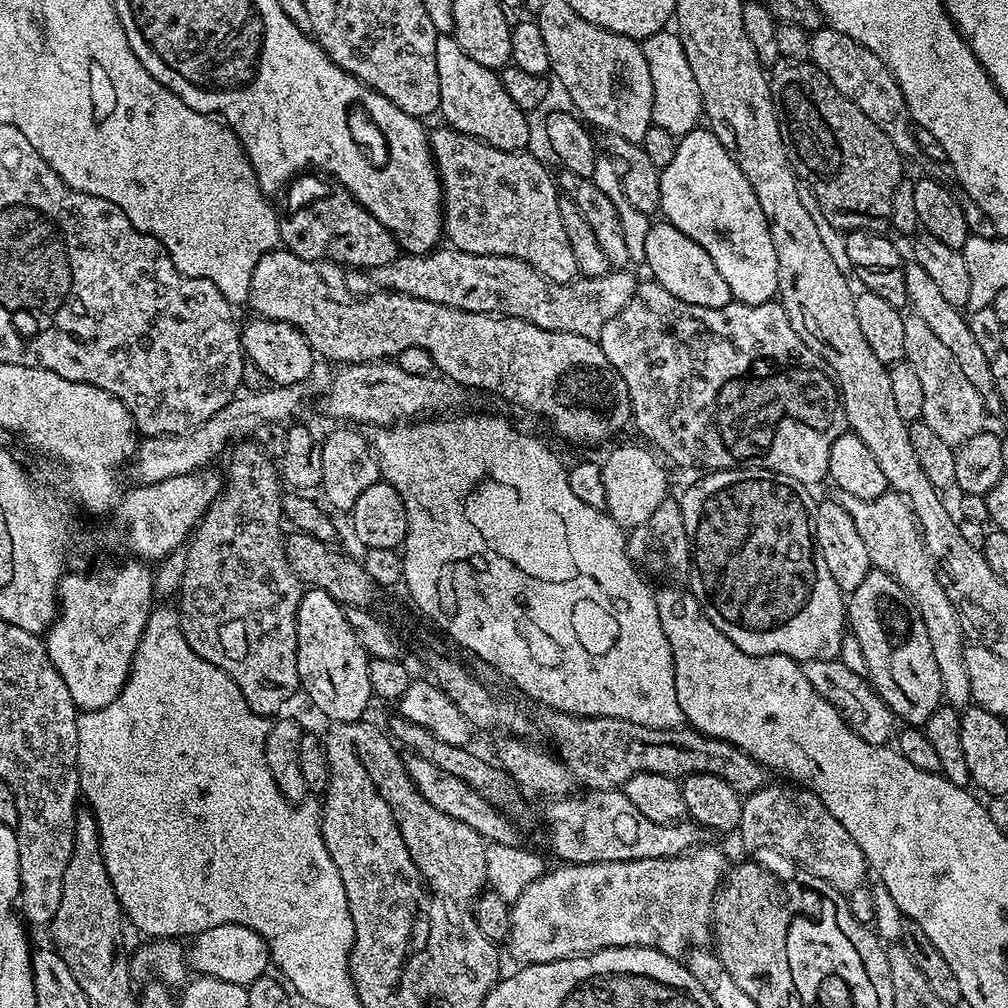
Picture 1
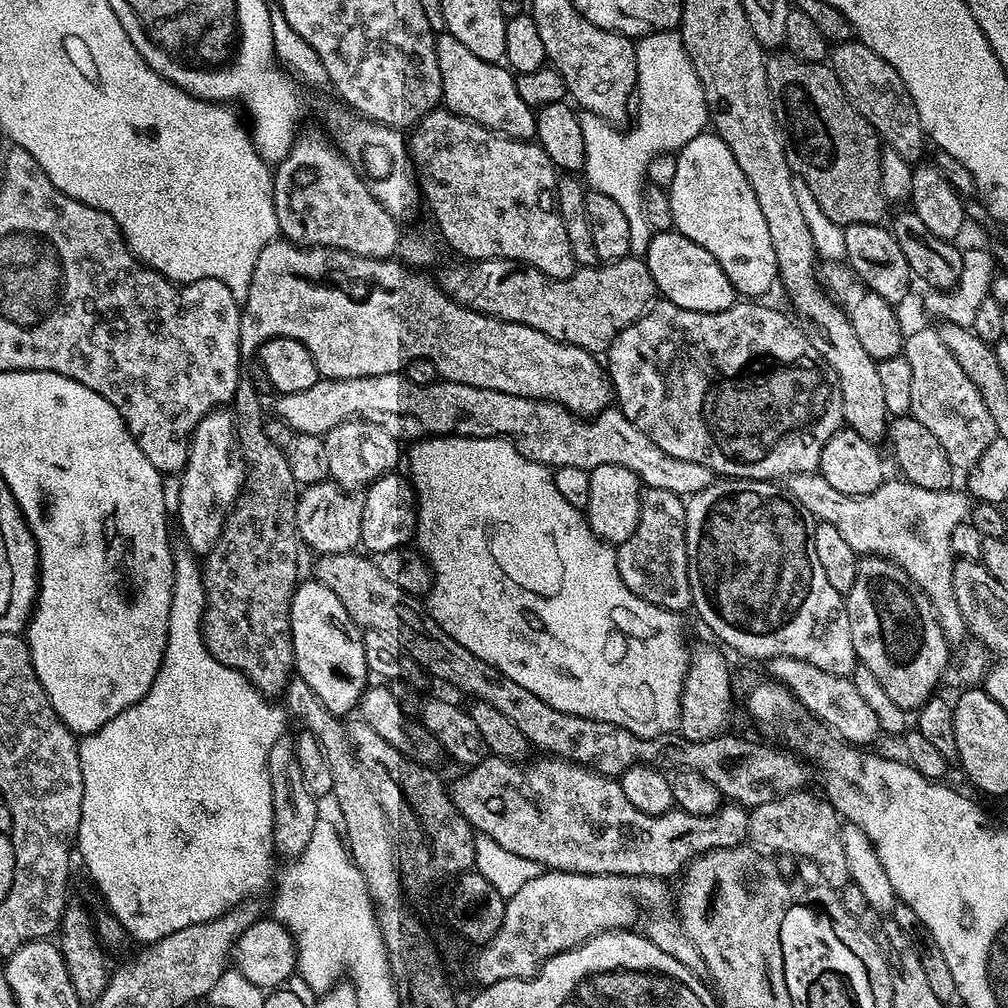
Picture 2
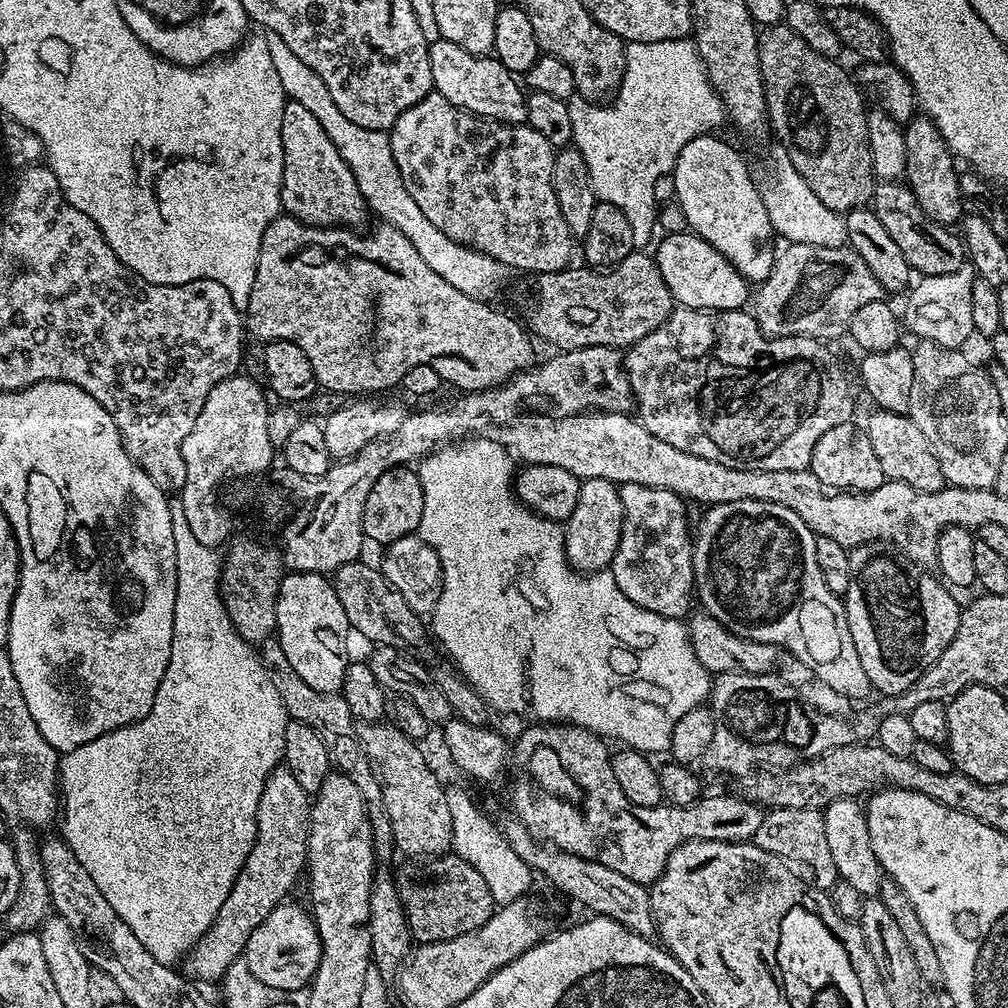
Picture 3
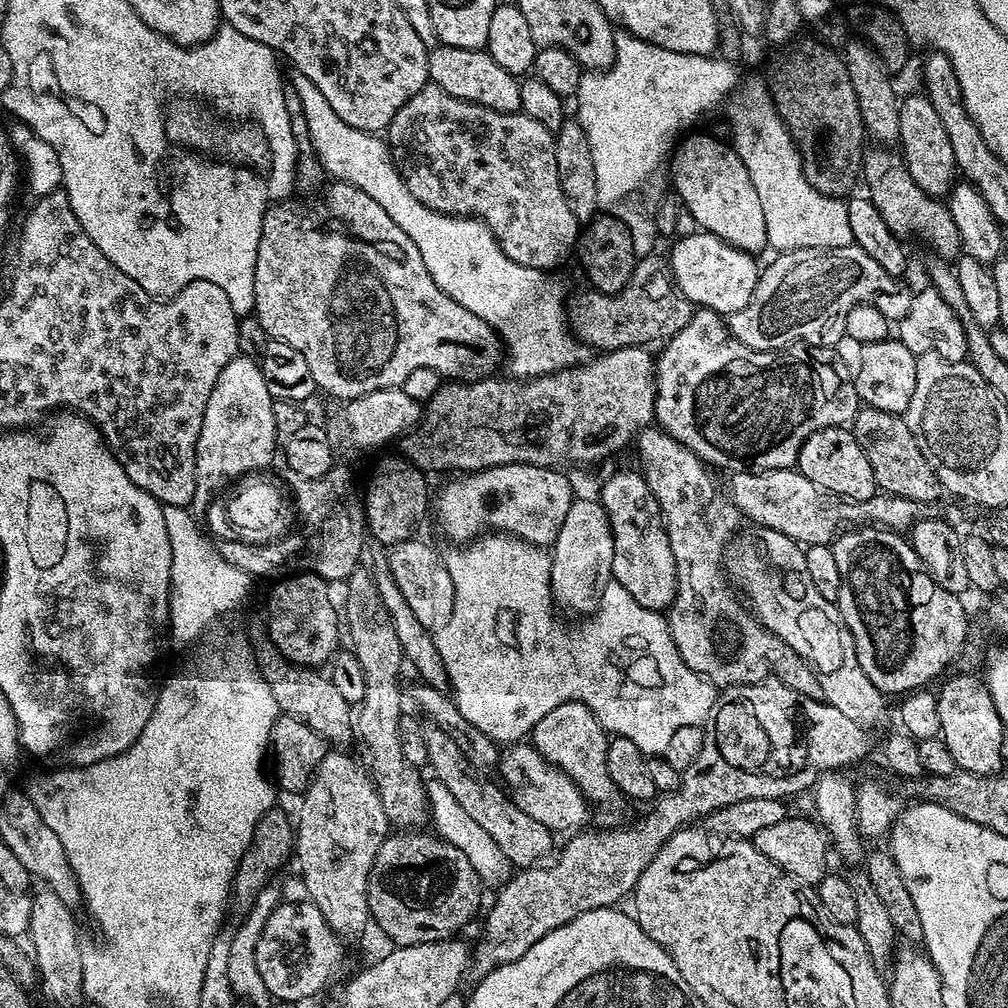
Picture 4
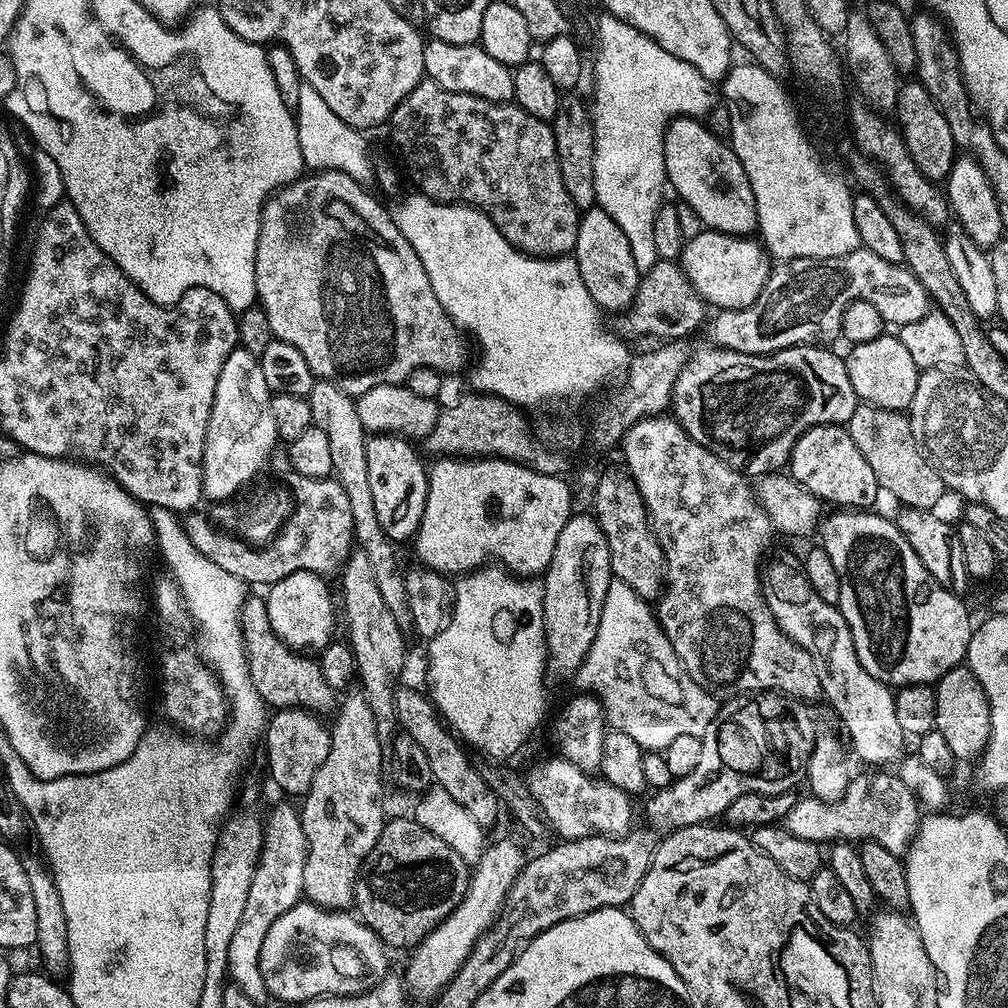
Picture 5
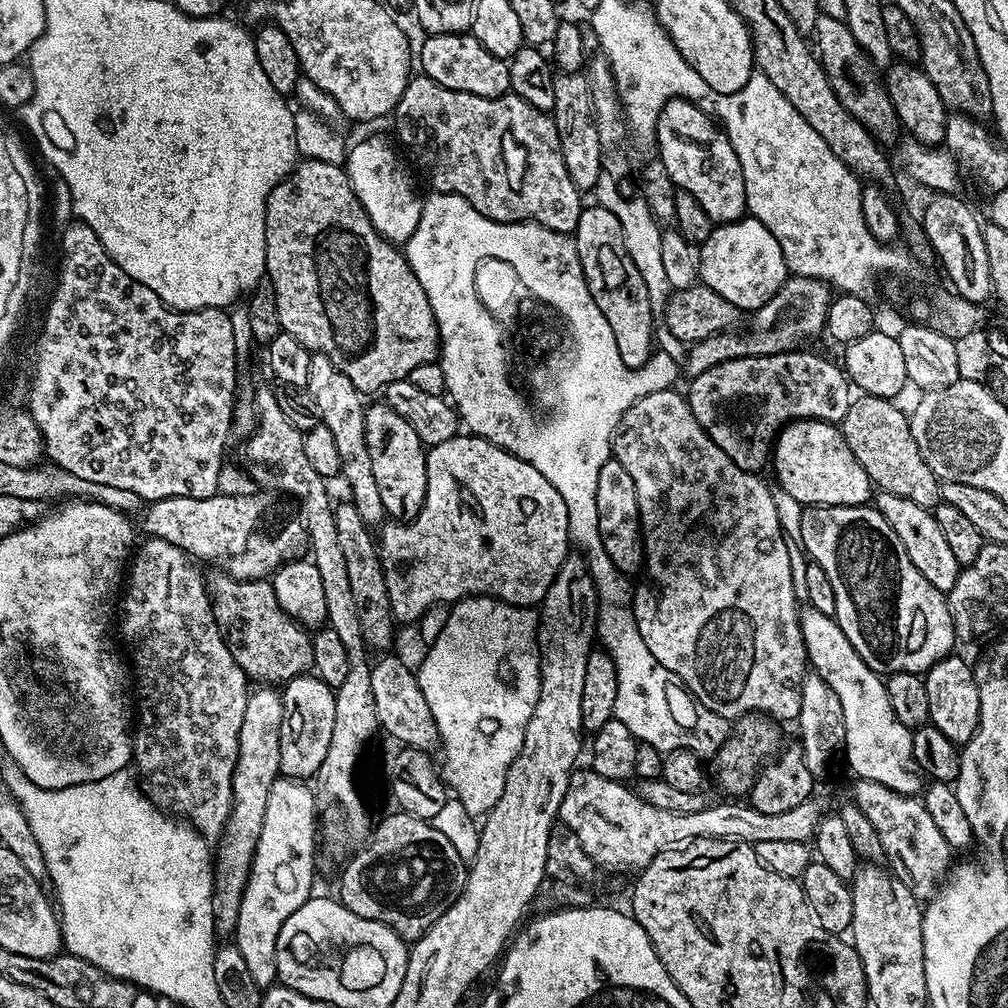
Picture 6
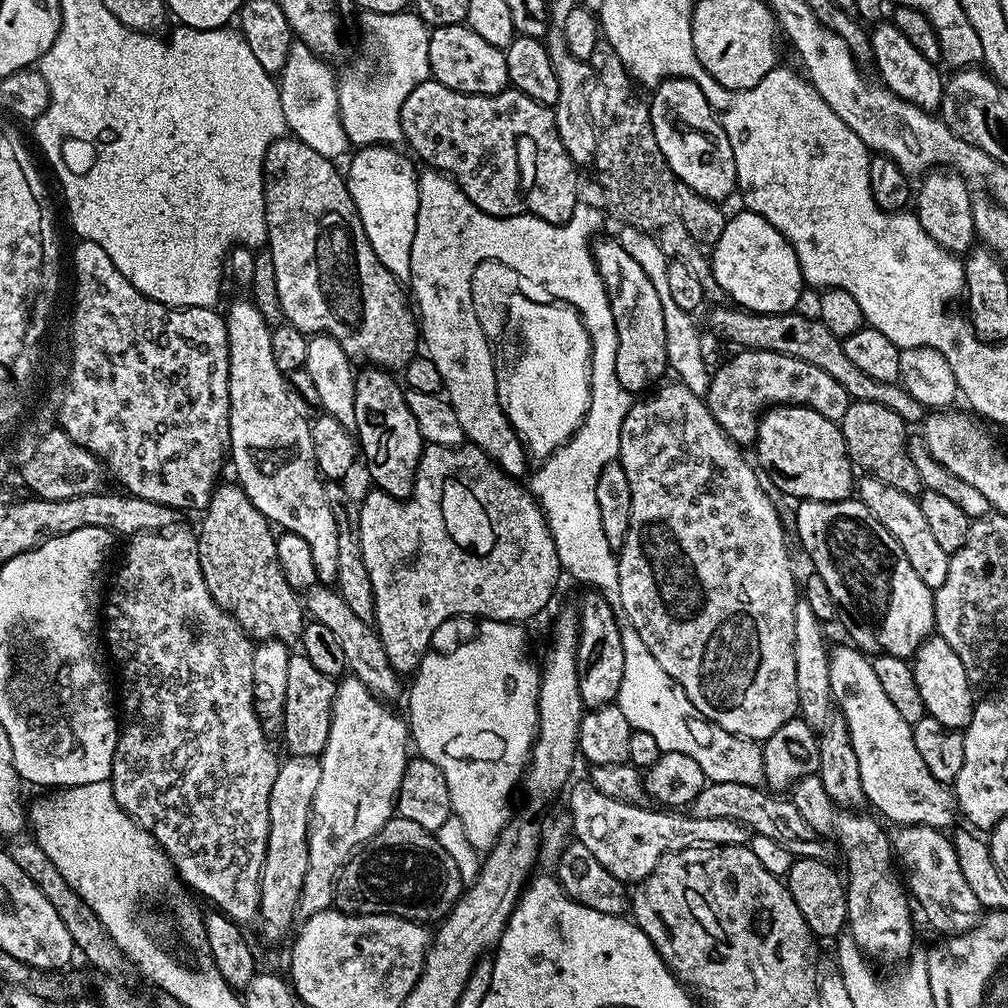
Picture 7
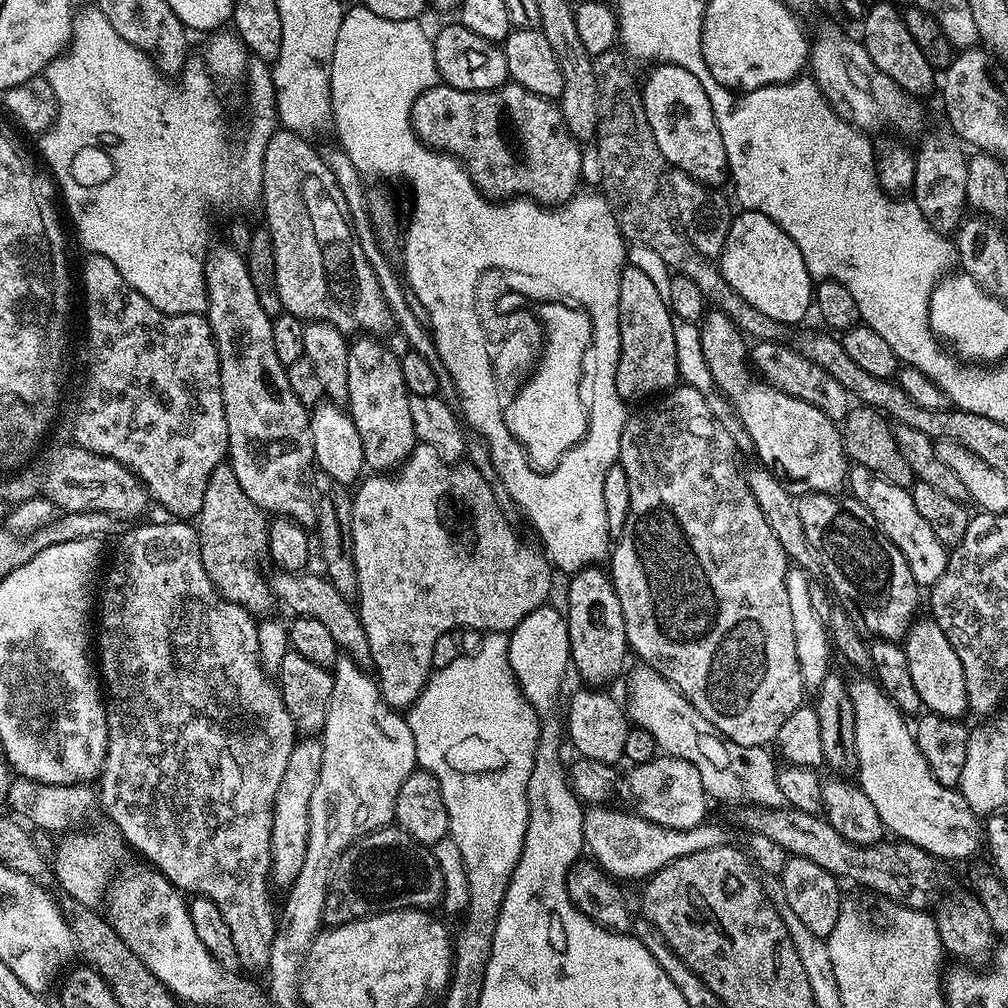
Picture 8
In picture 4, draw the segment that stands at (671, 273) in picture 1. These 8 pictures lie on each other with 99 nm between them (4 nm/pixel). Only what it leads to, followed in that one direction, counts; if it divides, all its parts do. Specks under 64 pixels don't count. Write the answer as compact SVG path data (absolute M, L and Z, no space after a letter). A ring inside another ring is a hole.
M703 230L689 236L681 236L675 241L670 255L672 277L682 290L682 294L694 306L709 308L721 314L731 314L742 310L754 294L761 269L756 268L757 257L751 252L728 244L722 238Z

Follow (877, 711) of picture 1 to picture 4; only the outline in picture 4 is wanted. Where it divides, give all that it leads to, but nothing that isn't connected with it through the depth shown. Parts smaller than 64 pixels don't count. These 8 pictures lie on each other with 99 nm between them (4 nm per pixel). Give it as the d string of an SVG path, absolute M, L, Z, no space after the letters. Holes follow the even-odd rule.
M659 426L645 428L636 437L635 448L640 455L639 467L642 469L644 481L650 486L654 498L658 498L664 529L670 538L670 550L674 550L678 590L671 608L667 609L666 619L670 634L674 638L674 646L678 646L678 654L682 654L686 666L699 674L701 680L710 681L718 690L739 684L762 684L769 678L775 678L779 683L798 690L798 694L806 694L815 700L821 699L820 683L812 665L807 664L794 650L790 650L790 646L786 646L782 638L778 638L760 624L746 607L745 601L734 591L726 575L724 547L727 546L728 539L739 530L742 517L732 504L732 498L727 491L721 485L720 488L716 485L716 480L712 477L713 469Z

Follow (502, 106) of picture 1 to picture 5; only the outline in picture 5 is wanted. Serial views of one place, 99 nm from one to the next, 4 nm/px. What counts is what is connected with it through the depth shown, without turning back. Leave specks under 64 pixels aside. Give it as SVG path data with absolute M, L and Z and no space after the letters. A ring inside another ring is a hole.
M432 38L424 46L424 74L438 86L458 94L470 94L495 104L507 104L514 94L513 69L490 58L479 43L451 44Z

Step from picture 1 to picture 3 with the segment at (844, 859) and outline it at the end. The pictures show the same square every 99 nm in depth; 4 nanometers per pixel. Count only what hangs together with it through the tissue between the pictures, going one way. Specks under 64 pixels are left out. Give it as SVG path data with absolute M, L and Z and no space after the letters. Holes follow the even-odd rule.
M774 808L765 811L762 826L758 826L758 834L754 837L754 843L785 862L791 862L793 865L805 864L812 871L813 878L816 879L813 880L815 887L821 890L831 890L836 885L838 873L834 866L834 857L830 855L830 846L826 843L826 822L821 809L782 810Z

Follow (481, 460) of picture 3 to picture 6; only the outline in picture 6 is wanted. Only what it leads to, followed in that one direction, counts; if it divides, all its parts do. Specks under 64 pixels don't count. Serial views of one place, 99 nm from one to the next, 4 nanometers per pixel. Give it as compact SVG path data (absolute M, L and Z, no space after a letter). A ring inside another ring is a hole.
M612 586L608 588L608 596L616 596L616 606L608 606L608 620L597 619L596 635L599 643L604 643L601 644L603 651L614 658L618 674L615 719L620 720L639 743L654 746L662 754L689 748L702 758L715 757L730 731L729 721L713 712L705 715L684 683L646 650L646 642L642 642L642 634L638 634L634 610L624 612L624 588ZM467 596L465 600L458 600L451 605L448 621L442 628L436 641L428 645L428 653L422 662L419 671L416 672L418 686L422 690L422 698L426 698L426 706L436 723L436 729L440 735L440 744L444 748L444 760L448 763L442 772L442 779L449 789L454 791L455 799L466 806L466 810L473 818L483 818L489 810L496 805L498 798L502 798L502 790L506 782L506 774L518 758L522 750L522 742L526 734L526 726L530 722L530 714L534 714L534 706L538 702L540 693L540 649L538 647L538 612L535 607L519 608L513 604L507 604L501 600L495 600L492 596Z

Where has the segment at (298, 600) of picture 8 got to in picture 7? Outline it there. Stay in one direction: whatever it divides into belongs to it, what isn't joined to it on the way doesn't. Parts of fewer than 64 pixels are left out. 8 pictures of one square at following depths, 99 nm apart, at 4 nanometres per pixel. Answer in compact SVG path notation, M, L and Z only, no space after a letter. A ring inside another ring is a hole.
M319 582L312 584L311 587L305 589L302 604L313 620L322 622L336 635L338 643L342 645L342 654L346 654L347 671L356 676L358 682L362 682L362 686L366 686L366 690L370 690L370 694L374 694L379 700L385 702L393 702L392 700L398 699L399 696L401 699L401 677L393 672L388 664L388 659L384 657L384 647L380 641L380 635L376 633L375 627L369 621L358 618L358 614L347 606L337 589Z

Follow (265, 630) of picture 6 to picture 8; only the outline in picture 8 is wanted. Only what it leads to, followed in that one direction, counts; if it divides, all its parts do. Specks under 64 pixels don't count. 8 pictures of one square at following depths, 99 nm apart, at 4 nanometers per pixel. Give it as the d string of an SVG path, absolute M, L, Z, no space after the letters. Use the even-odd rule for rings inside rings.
M225 462L214 466L210 482L206 482L206 498L202 498L198 517L202 566L206 566L206 574L220 595L253 614L259 614L264 603L270 600L269 581L260 577L252 565L258 556L265 555L268 547L268 522L264 509L250 502L246 490L242 490L231 464Z

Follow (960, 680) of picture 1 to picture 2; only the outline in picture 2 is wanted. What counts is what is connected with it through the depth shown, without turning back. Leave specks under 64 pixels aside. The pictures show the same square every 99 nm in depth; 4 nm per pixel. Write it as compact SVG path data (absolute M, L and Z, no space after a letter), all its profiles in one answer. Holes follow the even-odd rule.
M803 472L797 476L787 477L786 487L791 496L798 498L798 502L802 502L806 510L810 510L816 521L835 526L842 533L842 538L846 538L846 543L858 554L885 556L887 560L902 566L902 570L906 570L906 574L910 574L912 581L924 591L926 598L930 598L934 606L934 614L938 618L938 626L942 626L942 634L949 645L963 645L969 631L966 618L962 618L962 606L958 606L958 597L954 595L952 573L954 557L950 546L950 534L954 534L954 526L963 524L969 519L969 497L963 491L960 493L956 492L957 490L946 492L922 490L922 486L914 486L903 478L895 479L885 479L884 484L878 486L878 490L865 496L838 494L838 490L834 490L834 486L830 486L830 482L826 482L826 478L822 478L816 472Z

